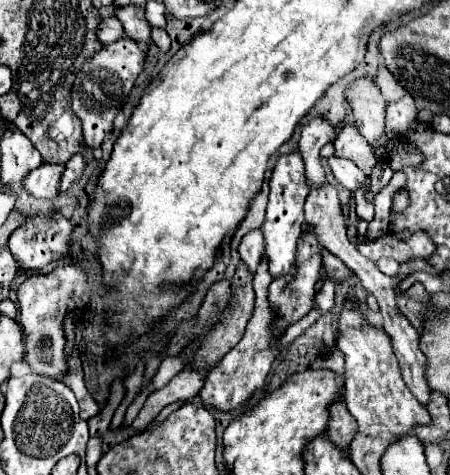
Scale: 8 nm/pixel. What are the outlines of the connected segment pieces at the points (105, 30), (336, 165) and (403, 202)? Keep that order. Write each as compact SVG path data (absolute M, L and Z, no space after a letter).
M109 16L109 18L101 20L97 36L103 44L111 44L115 40L121 40L125 36L125 32L123 32L123 26L119 24L119 20L115 16Z
M329 158L329 166L331 166L331 172L333 176L337 178L337 182L351 190L351 192L357 192L359 188L365 188L365 196L371 196L373 190L369 188L367 184L367 176L355 168L355 164L351 164L351 160L343 160L343 158Z
M399 188L395 194L393 194L393 212L399 214L407 208L409 204L409 196L407 196L407 190L405 188Z

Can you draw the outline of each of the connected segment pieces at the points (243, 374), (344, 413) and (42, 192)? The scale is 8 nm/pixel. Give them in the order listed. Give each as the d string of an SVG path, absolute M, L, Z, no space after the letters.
M263 256L263 262L261 262L259 270L255 272L255 280L253 280L255 312L253 312L251 320L247 322L247 328L245 328L245 334L243 334L241 342L229 354L225 354L221 364L217 364L211 370L211 374L207 376L205 384L199 392L199 398L205 406L213 406L219 412L231 412L231 410L243 406L253 396L255 390L263 388L265 378L271 370L271 362L277 356L277 350L275 350L275 338L277 336L271 336L271 330L269 330L269 324L271 324L271 318L273 318L273 312L271 312L269 302L267 302L269 282L271 282L271 274L267 270L267 258Z
M341 400L339 404L333 404L331 422L325 434L345 456L349 456L349 446L351 446L351 440L355 438L355 428L357 428L355 418L349 414L345 402Z
M41 164L35 168L25 180L23 188L33 196L33 198L43 198L43 200L55 200L59 194L59 180L63 174L65 166L63 164Z

